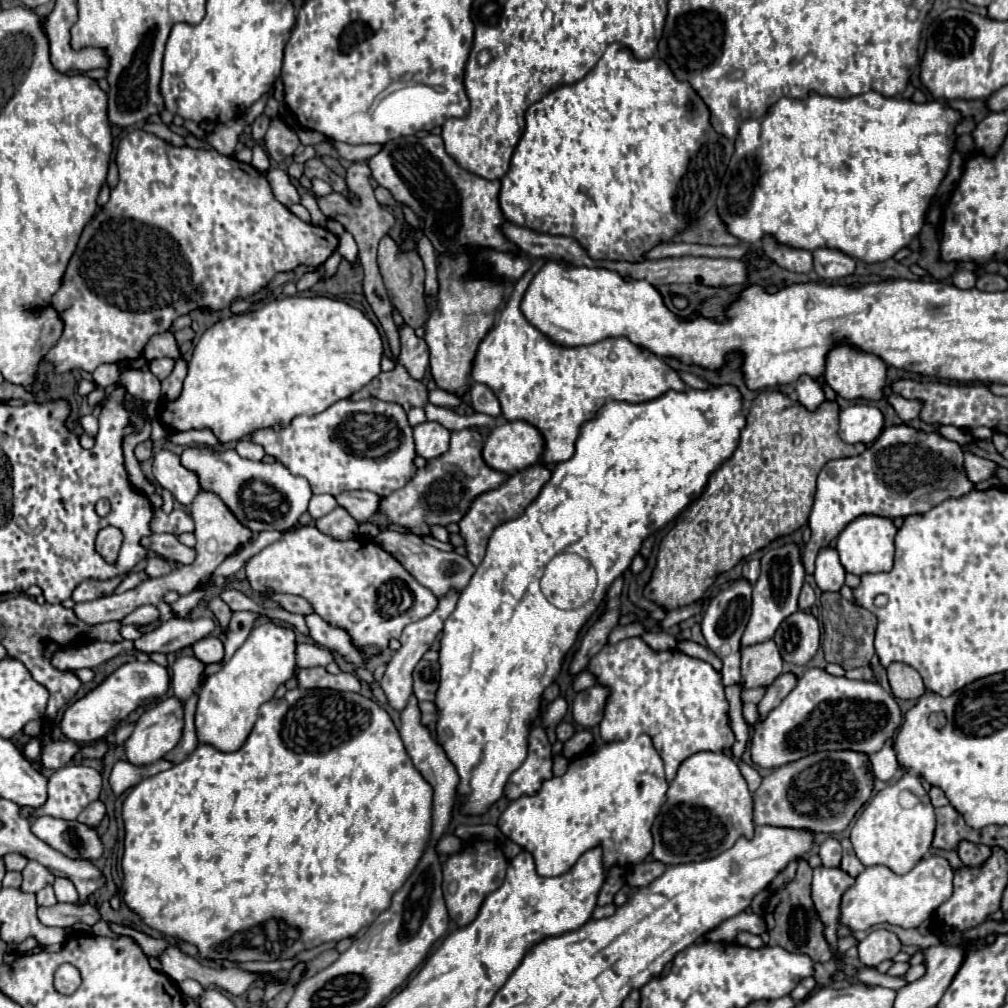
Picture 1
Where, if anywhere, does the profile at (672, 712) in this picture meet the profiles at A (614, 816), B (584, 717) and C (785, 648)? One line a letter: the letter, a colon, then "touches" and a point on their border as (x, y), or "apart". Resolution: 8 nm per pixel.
A: touches (656, 752)
B: touches (604, 701)
C: apart

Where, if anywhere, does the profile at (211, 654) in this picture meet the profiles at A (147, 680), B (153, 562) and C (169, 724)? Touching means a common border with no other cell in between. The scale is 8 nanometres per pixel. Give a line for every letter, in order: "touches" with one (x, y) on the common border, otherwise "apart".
A: apart
B: apart
C: apart

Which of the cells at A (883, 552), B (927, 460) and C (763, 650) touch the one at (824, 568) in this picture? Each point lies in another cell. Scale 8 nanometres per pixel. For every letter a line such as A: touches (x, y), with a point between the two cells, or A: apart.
A: touches (839, 559)
B: touches (815, 558)
C: apart

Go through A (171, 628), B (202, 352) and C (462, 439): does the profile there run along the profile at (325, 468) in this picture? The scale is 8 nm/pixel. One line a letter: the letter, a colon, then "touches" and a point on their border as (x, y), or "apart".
A: apart
B: touches (297, 416)
C: touches (401, 486)

